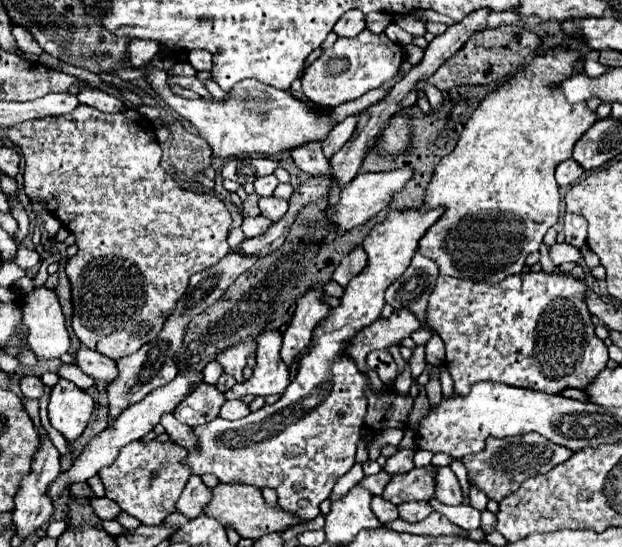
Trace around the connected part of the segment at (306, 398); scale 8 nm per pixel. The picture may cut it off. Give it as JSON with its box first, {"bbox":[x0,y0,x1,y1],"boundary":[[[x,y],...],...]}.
{"bbox":[181,208,443,522],"boundary":[[[443,208],[389,212],[387,220],[377,224],[363,240],[369,264],[347,284],[339,306],[331,308],[315,326],[309,352],[301,356],[299,370],[287,392],[275,404],[263,406],[245,418],[233,422],[215,418],[203,426],[195,426],[193,434],[197,446],[195,450],[187,450],[181,464],[189,466],[191,472],[199,476],[209,472],[225,484],[243,482],[259,490],[273,488],[283,512],[291,512],[291,516],[297,516],[301,522],[313,520],[337,478],[355,464],[355,450],[365,422],[365,388],[369,378],[347,354],[351,338],[381,316],[385,290],[409,268],[417,242],[441,214]]]}

